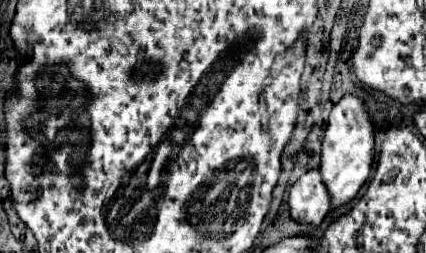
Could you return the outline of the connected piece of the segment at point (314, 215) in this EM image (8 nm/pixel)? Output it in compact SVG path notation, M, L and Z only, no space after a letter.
M311 168L309 172L305 172L289 190L291 218L303 224L319 226L329 212L329 204L331 196L319 168Z

